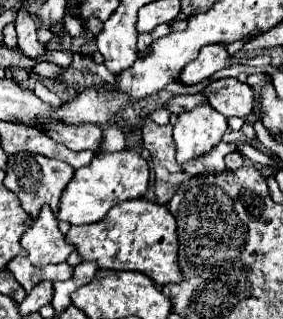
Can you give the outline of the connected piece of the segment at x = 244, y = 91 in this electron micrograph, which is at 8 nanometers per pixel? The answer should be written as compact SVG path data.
M232 77L220 79L208 85L202 93L208 97L210 105L226 117L254 115L254 109L256 109L254 89L246 83L240 83L238 79L232 79Z

